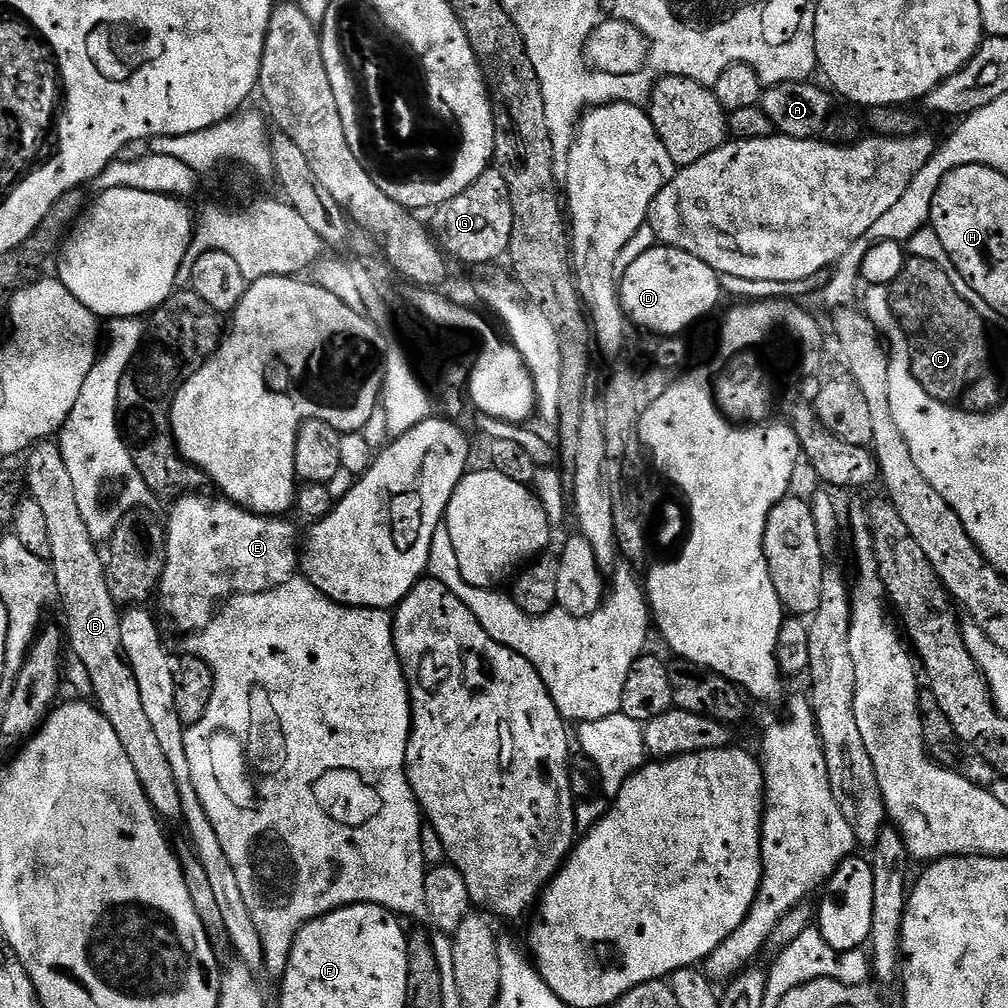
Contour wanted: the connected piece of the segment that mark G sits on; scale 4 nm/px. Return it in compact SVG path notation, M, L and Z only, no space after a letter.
M495 166L487 168L462 194L440 204L431 216L430 228L440 248L464 264L492 264L507 253L514 230L514 206L510 206L510 186Z

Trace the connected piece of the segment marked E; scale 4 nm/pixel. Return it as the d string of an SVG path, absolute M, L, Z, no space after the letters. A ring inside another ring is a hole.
M193 494L182 496L171 505L172 513L166 516L168 549L164 572L160 575L158 600L170 619L176 620L176 628L183 634L195 634L206 627L216 615L218 606L229 597L240 594L258 594L282 586L298 572L298 536L288 518L266 516L250 512L230 500L215 495Z

